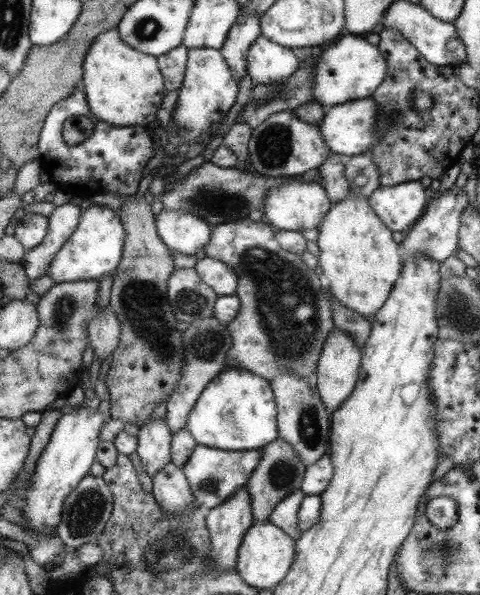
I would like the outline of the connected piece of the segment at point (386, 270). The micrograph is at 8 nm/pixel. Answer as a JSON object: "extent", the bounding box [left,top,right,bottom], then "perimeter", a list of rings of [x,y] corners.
{"extent":[317,192,401,317],"perimeter":[[[350,192],[349,197],[332,204],[330,213],[317,227],[317,230],[319,231],[317,244],[320,249],[318,264],[323,271],[321,277],[328,291],[345,308],[356,310],[363,317],[377,314],[390,298],[395,280],[400,278],[401,258],[399,258],[399,250],[397,250],[399,248],[397,239],[393,239],[393,232],[383,223],[382,219],[379,219],[379,216],[375,215],[369,197]]]}

